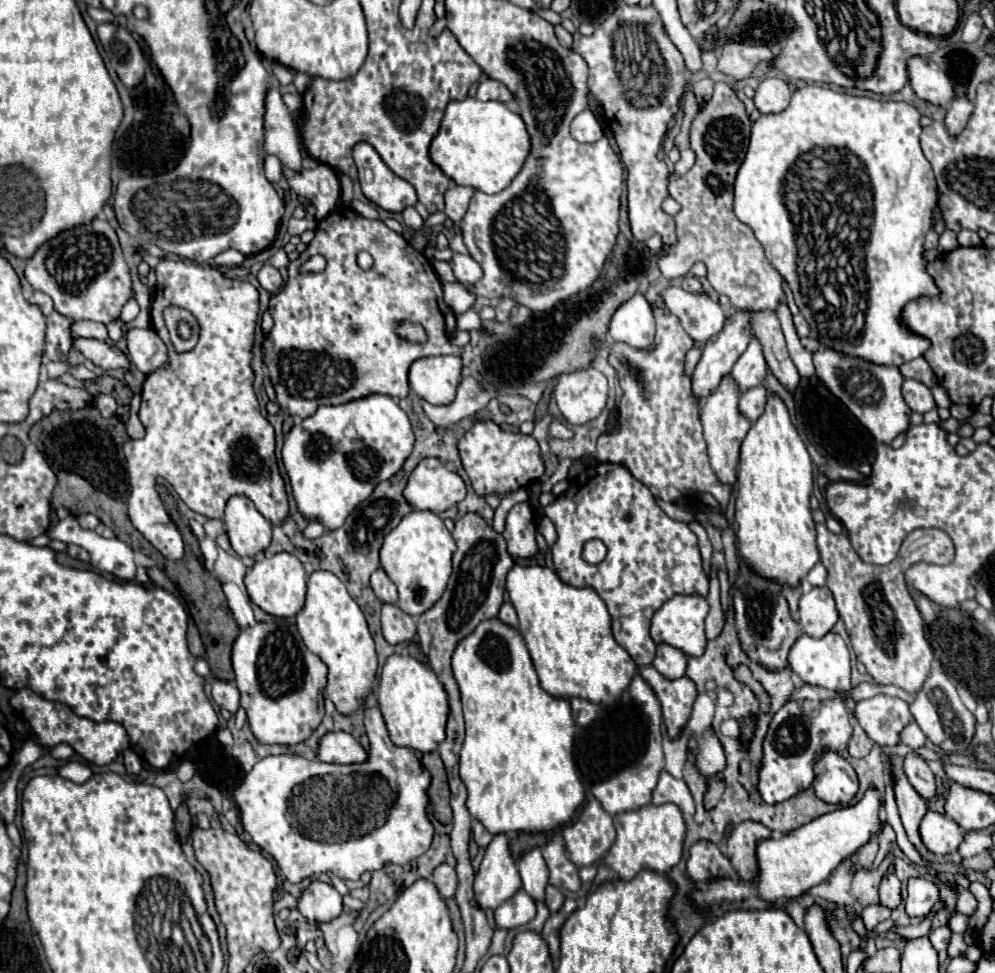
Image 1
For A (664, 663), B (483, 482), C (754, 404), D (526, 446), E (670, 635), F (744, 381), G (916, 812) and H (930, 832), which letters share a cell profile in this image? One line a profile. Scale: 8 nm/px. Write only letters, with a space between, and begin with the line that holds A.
A
B D
C
E
F
G
H

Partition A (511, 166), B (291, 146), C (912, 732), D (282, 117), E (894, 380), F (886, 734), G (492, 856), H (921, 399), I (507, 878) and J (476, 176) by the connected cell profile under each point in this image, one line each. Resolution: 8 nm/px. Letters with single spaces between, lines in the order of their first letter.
A J
B D
C
E
F
G I
H

